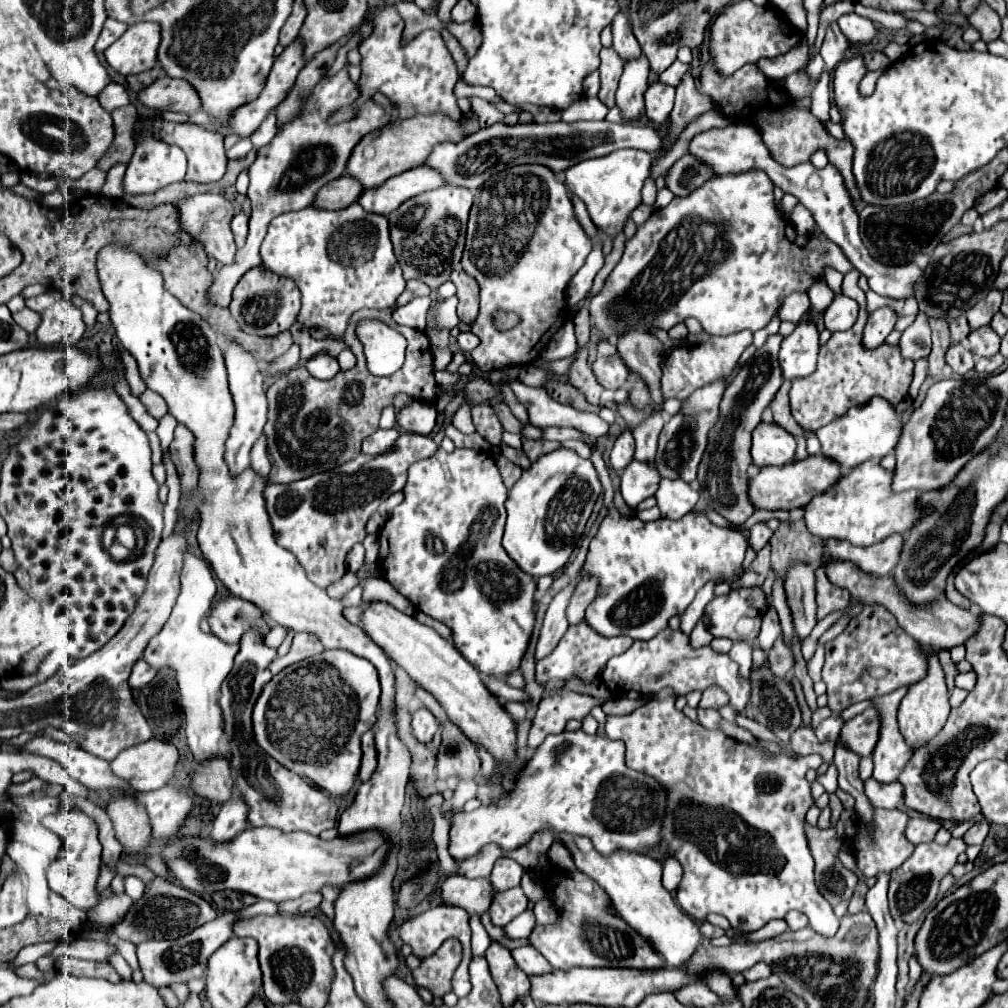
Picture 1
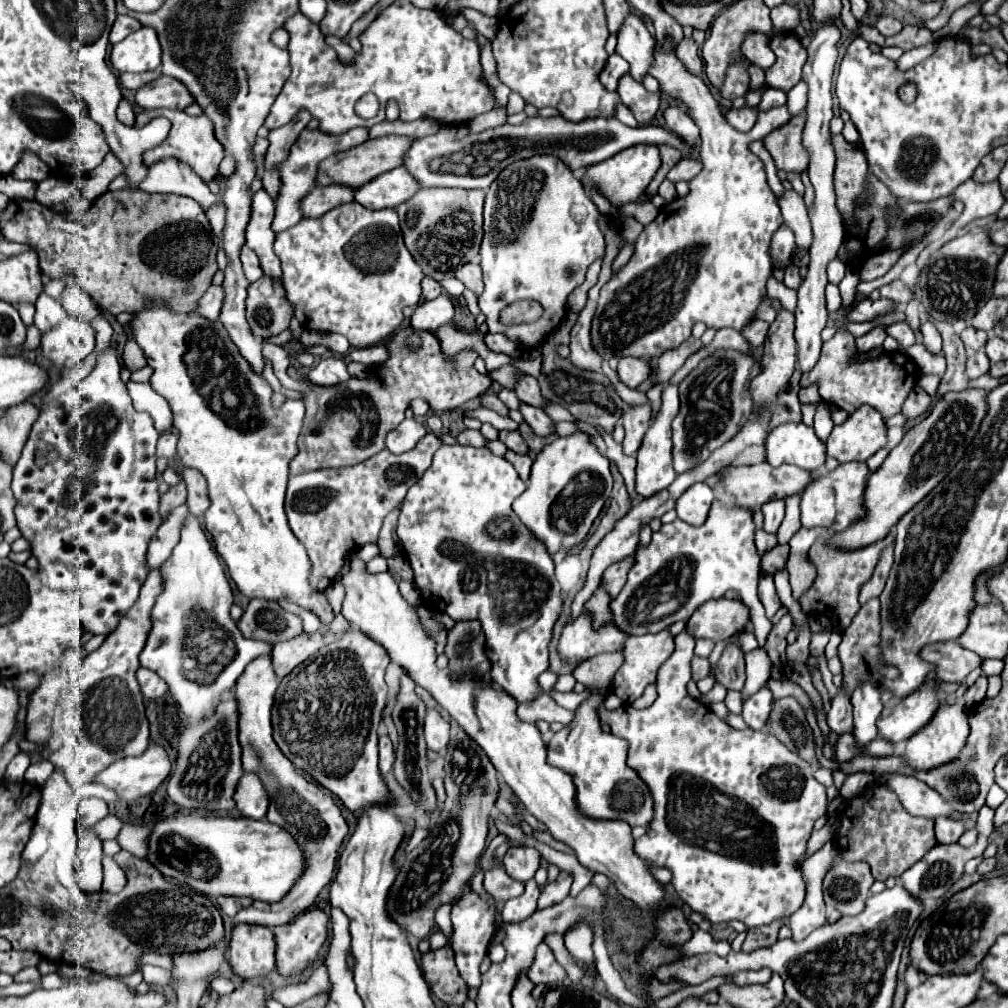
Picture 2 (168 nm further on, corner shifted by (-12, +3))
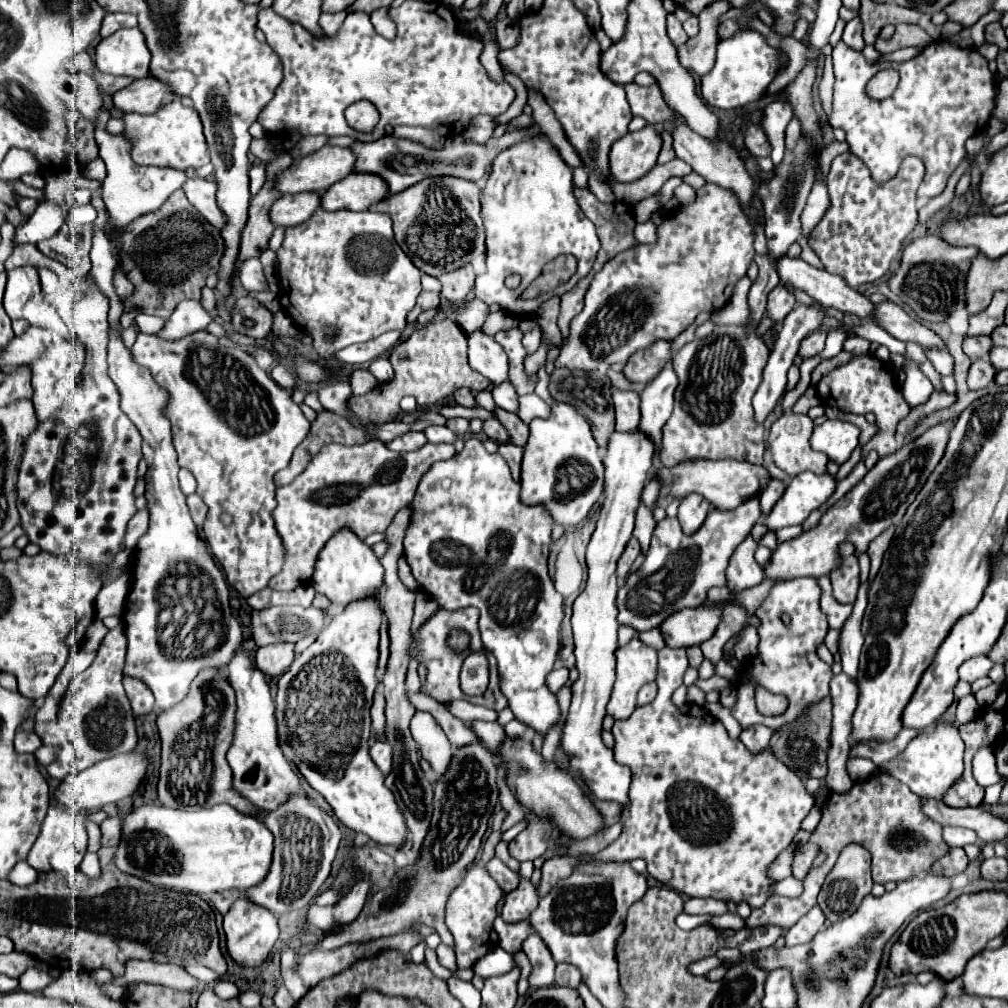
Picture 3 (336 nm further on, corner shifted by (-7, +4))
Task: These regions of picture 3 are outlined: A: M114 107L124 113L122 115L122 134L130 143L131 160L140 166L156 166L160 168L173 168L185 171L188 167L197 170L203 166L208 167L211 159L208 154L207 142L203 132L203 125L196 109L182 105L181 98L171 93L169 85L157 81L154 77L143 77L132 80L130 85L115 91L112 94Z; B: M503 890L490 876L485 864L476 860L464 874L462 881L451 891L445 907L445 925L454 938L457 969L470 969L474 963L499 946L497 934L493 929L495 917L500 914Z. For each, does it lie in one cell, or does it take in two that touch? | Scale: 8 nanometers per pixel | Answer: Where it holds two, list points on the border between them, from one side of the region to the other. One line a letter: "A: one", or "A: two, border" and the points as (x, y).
A: two, border (175, 96), (170, 102), (160, 106), (151, 113), (126, 112), (124, 114)
B: one

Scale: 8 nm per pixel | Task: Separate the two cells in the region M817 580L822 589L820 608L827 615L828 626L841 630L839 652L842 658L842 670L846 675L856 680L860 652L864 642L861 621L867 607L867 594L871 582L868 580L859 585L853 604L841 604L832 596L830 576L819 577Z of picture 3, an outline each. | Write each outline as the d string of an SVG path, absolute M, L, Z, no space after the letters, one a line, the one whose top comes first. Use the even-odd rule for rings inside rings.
M830 576L819 577L818 584L822 589L820 608L826 613L828 626L832 629L841 630L843 622L849 617L853 604L841 604L832 596L832 585Z
M865 581L859 585L857 595L853 601L849 617L843 622L841 627L841 637L839 637L839 652L842 670L846 675L856 680L858 673L858 664L860 652L864 642L864 636L861 632L861 621L867 607L867 594L869 592L871 582Z

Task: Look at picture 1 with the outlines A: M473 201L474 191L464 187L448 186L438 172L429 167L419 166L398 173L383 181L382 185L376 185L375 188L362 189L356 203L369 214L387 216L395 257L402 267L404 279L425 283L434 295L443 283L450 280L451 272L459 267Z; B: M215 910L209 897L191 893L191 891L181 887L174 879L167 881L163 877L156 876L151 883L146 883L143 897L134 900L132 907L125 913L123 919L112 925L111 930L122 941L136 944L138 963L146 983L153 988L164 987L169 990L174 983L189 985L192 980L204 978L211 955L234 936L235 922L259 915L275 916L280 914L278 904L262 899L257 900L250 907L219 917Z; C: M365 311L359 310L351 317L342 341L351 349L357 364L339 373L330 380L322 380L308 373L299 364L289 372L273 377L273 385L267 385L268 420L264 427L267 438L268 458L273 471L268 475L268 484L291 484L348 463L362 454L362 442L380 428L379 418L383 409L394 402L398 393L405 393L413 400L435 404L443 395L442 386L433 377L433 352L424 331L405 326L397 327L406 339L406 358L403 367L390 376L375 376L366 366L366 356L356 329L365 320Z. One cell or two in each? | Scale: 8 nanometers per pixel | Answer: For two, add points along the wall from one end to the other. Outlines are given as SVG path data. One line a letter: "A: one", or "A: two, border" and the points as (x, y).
A: two, border (447, 186), (439, 186), (411, 196), (387, 216)
B: two, border (217, 916), (182, 936), (163, 939), (150, 937), (136, 944)
C: one

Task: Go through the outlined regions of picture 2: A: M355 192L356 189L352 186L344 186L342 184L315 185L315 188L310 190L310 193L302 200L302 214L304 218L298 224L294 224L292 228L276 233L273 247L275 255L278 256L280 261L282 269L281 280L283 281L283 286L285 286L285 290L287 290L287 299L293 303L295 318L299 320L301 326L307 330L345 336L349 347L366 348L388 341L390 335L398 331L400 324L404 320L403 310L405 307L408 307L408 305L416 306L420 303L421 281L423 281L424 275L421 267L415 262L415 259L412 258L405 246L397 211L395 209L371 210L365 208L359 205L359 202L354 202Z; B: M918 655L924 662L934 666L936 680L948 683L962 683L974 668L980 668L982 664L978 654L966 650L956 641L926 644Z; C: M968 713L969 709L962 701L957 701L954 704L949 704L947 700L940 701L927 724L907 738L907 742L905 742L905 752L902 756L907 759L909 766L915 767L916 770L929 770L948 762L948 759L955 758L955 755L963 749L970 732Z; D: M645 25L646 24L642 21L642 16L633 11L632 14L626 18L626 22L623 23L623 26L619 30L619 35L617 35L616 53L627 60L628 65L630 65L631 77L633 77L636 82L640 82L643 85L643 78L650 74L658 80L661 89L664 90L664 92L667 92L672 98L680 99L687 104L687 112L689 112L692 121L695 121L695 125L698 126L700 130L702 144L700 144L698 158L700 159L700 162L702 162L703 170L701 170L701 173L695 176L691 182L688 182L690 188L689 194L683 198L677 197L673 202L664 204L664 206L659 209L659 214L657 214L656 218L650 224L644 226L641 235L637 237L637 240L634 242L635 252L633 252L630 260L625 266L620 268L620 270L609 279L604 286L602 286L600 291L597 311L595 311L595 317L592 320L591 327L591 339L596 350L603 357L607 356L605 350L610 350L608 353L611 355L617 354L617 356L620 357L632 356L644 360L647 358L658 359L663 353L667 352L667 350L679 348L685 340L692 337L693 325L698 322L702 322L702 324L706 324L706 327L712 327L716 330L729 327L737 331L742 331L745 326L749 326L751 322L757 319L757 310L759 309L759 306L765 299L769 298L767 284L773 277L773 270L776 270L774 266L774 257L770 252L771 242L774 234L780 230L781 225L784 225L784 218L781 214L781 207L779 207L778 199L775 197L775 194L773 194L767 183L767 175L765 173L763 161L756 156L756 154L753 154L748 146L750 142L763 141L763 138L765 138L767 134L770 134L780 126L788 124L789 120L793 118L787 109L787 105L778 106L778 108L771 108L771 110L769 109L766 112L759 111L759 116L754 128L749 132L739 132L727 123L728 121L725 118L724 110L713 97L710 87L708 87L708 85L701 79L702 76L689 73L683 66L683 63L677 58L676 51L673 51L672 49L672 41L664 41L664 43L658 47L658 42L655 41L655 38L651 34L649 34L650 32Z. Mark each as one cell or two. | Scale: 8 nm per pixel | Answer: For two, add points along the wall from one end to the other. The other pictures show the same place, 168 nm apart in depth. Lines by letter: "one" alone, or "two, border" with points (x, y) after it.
A: two, border (353, 201), (336, 205), (317, 217), (304, 217)
B: one
C: one
D: two, border (657, 46), (654, 52), (654, 61), (649, 70), (650, 73)

